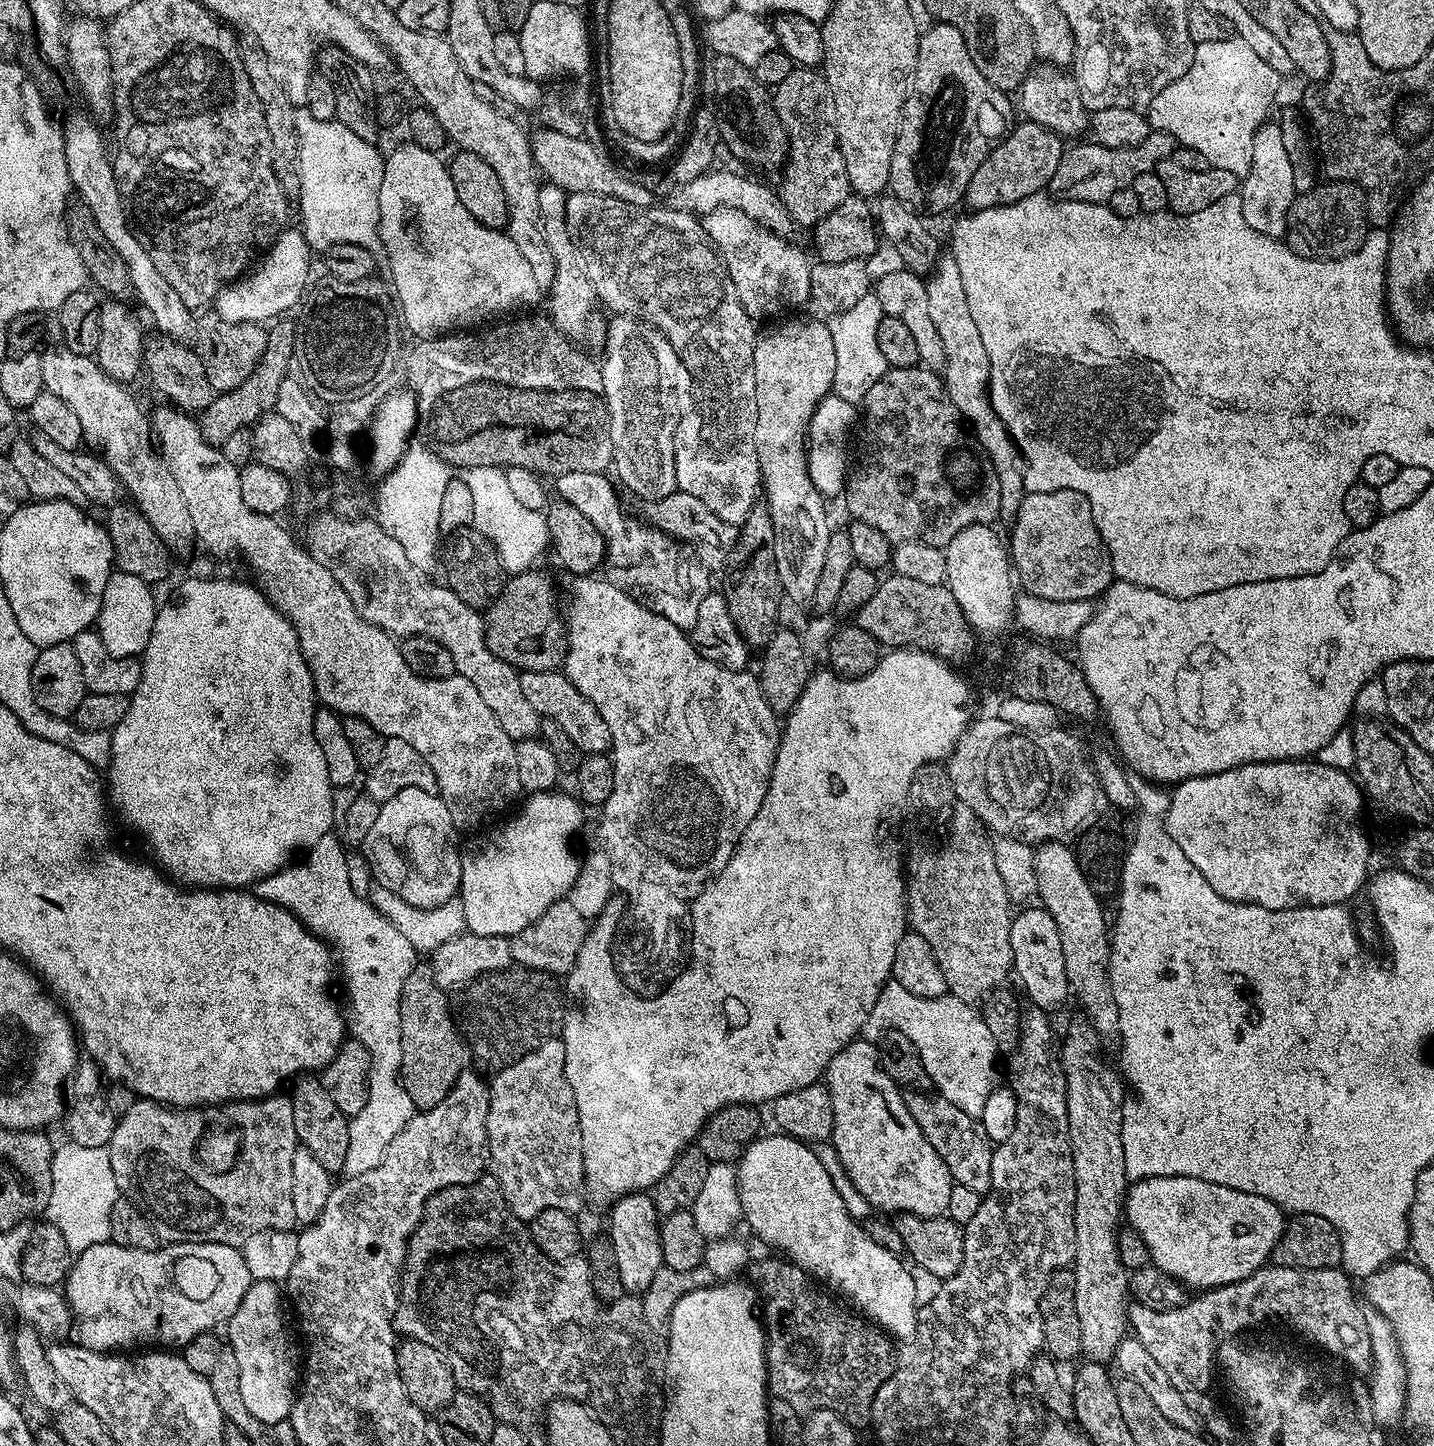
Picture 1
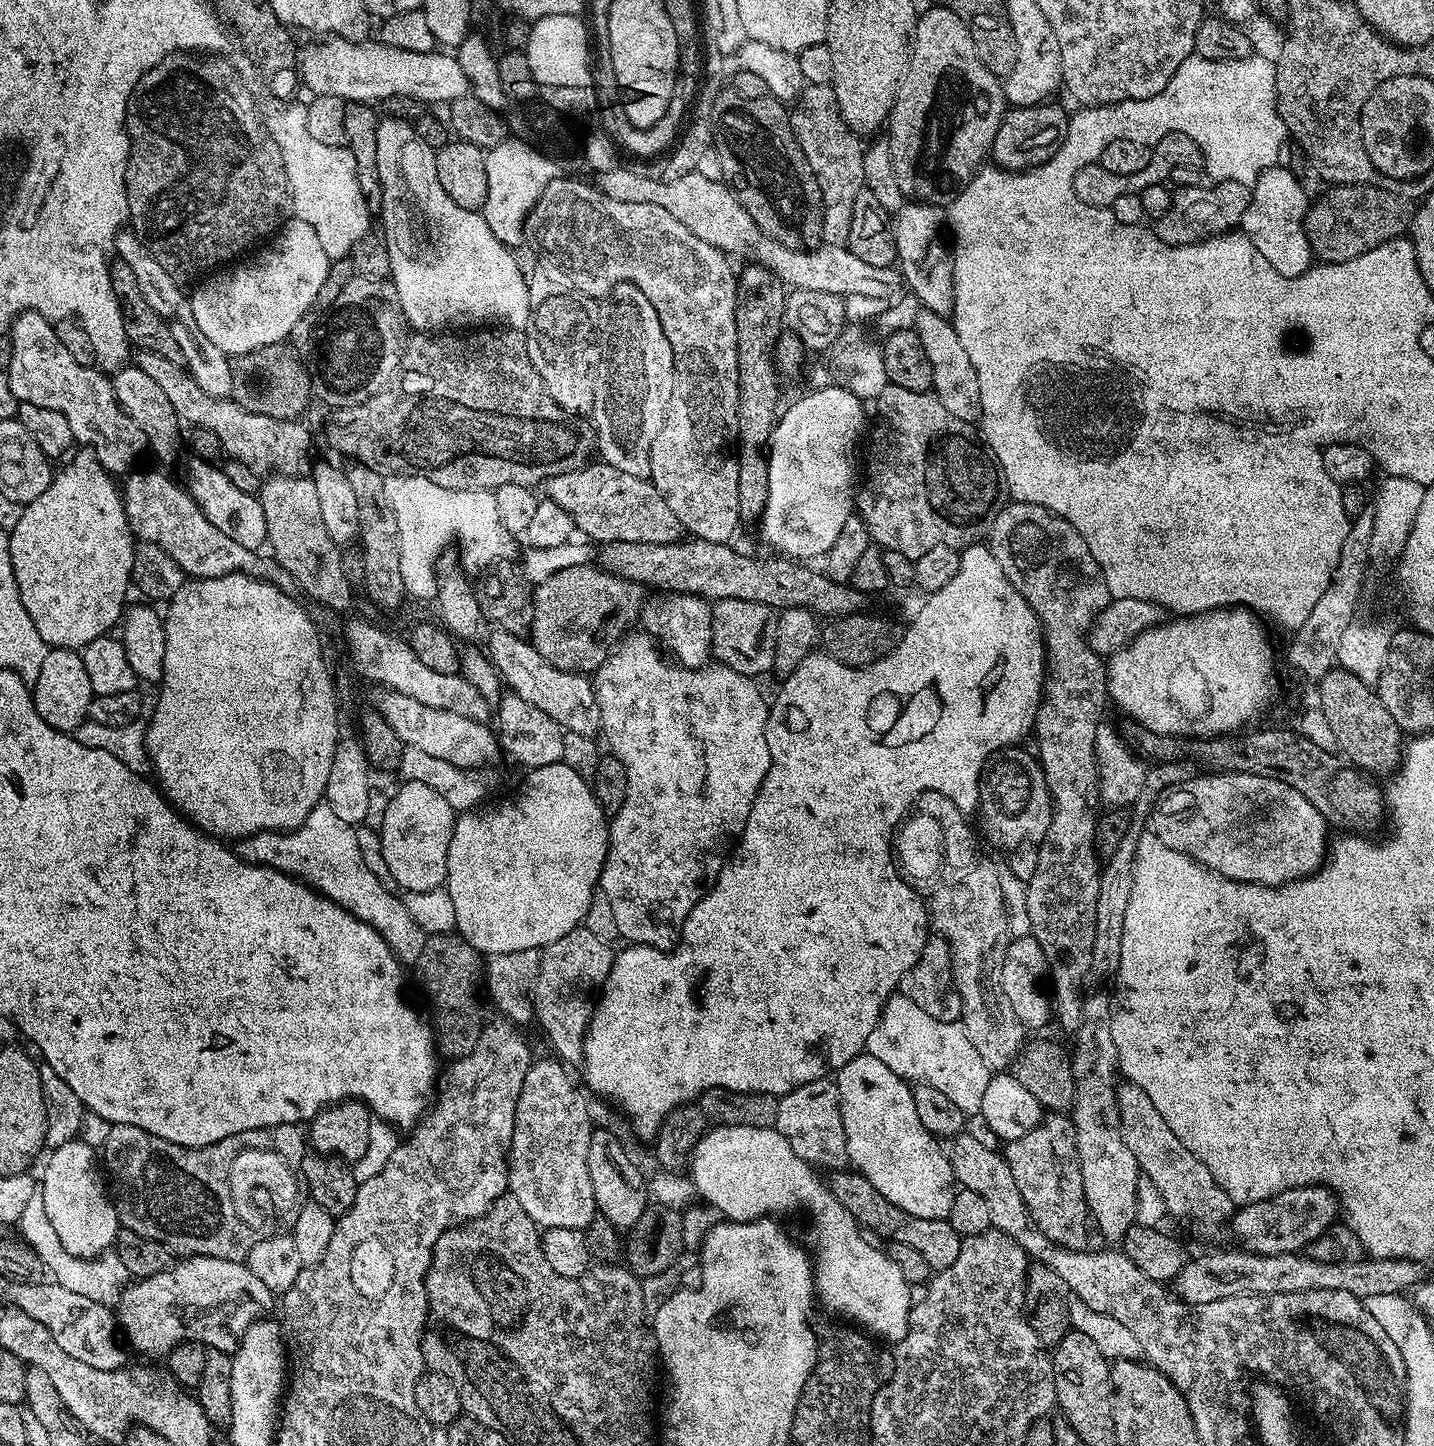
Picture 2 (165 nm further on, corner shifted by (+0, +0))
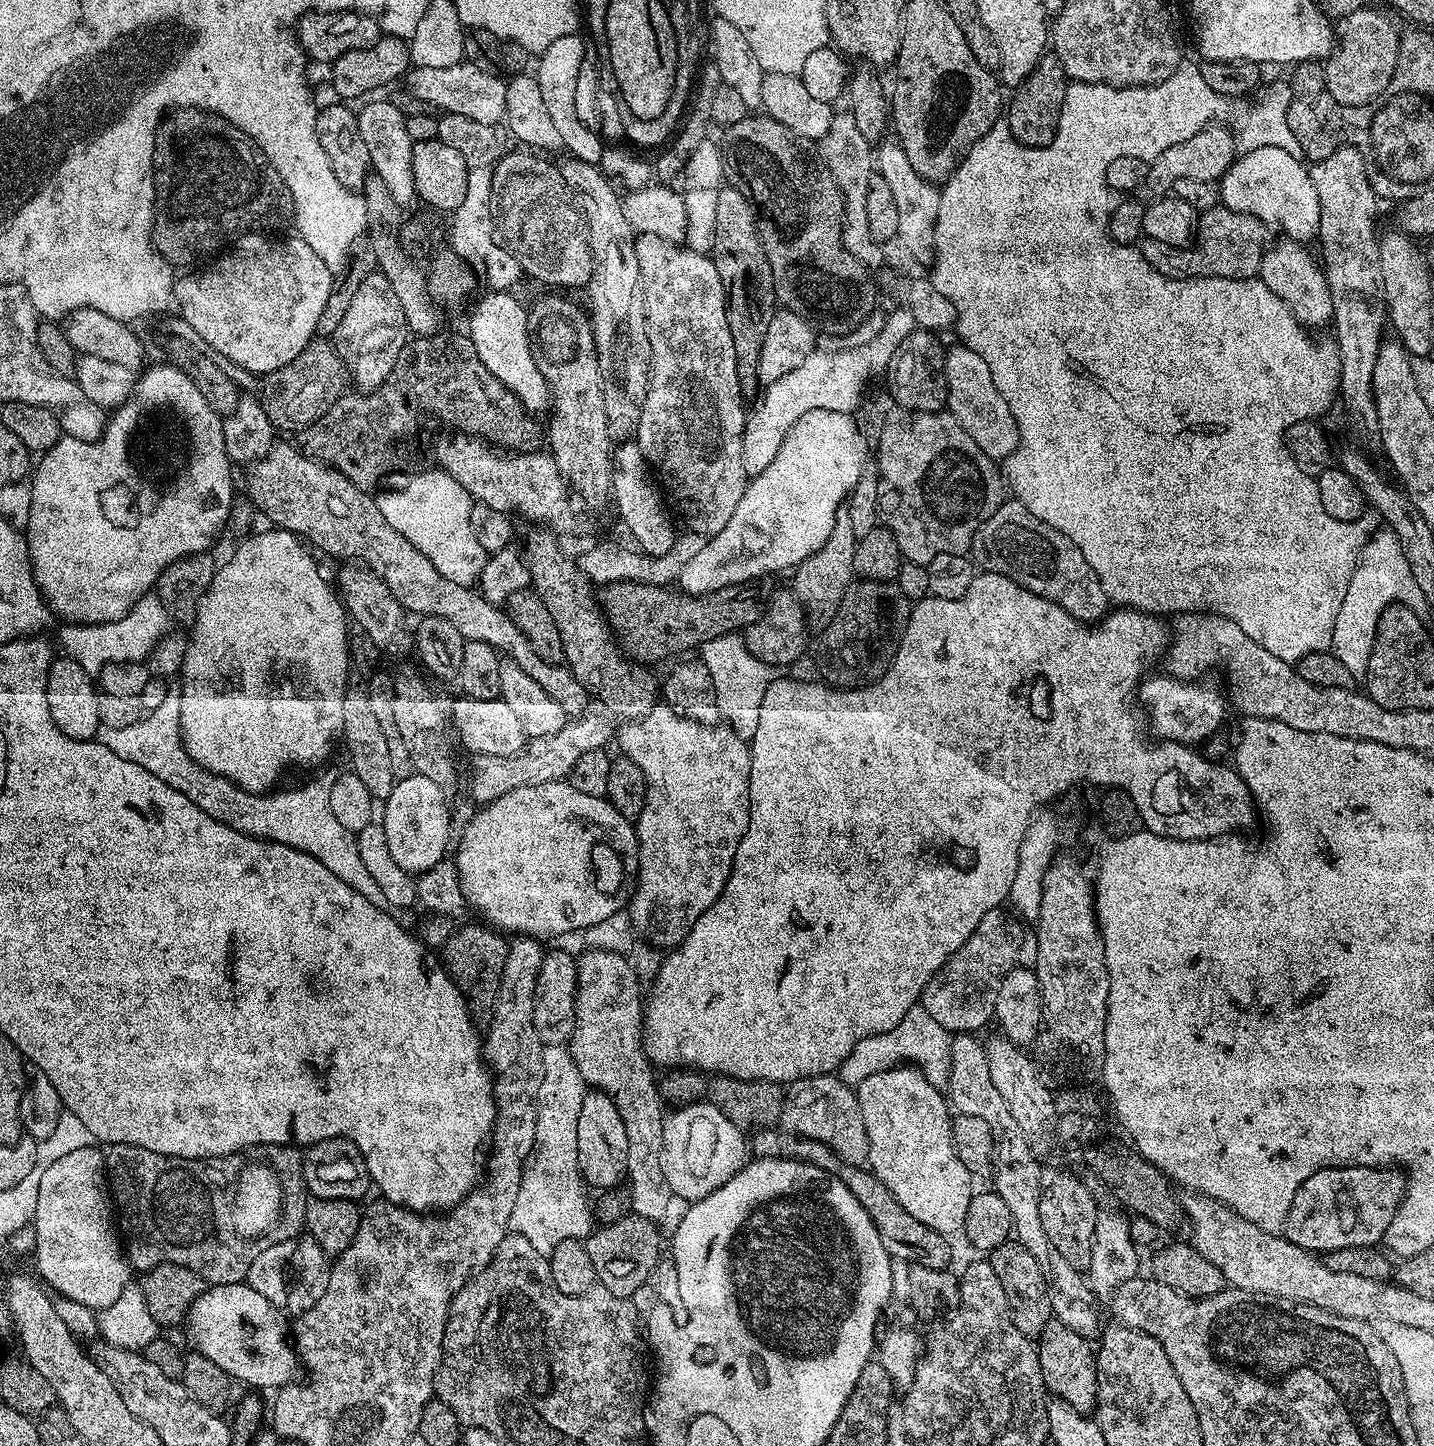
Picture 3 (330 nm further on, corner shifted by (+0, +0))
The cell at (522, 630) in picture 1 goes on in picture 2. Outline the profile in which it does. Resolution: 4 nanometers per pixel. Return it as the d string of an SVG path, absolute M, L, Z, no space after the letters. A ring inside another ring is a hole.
M591 563L558 570L541 584L535 585L530 629L532 645L536 647L538 654L542 654L542 658L546 658L546 662L550 662L550 666L558 666L558 670L581 674L595 673L596 669L602 666L602 662L606 662L618 642L623 641L629 629L639 621L641 609L646 603L644 592L645 589L632 580L623 580L621 576L605 572L603 568Z

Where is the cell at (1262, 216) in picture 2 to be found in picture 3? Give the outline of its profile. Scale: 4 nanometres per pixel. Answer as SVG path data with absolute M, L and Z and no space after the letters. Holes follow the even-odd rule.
M1281 239L1281 244L1273 243L1265 251L1258 278L1294 314L1294 318L1305 329L1320 328L1333 323L1334 306L1332 305L1331 290L1328 288L1327 280L1321 265L1317 263L1315 257L1307 252L1303 243Z

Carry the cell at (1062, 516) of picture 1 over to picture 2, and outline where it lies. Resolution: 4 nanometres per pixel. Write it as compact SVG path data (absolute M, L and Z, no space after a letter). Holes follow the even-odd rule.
M1005 503L988 530L986 543L998 566L1002 566L1006 578L1010 578L1014 590L1026 598L1040 619L1040 627L1044 629L1047 664L1044 696L1036 715L1034 741L1040 751L1038 761L1052 796L1052 817L1048 833L1036 848L1034 874L1026 882L1026 911L1030 916L1031 935L1038 946L1042 946L1042 954L1046 954L1055 1021L1072 1032L1080 1025L1084 987L1091 974L1095 911L1102 867L1101 857L1096 851L1098 811L1095 804L1098 804L1100 786L1100 769L1096 766L1096 731L1105 719L1104 707L1110 704L1108 665L1105 657L1098 655L1090 646L1088 631L1096 615L1113 598L1106 586L1106 578L1098 562L1094 562L1094 554L1090 554L1090 546L1086 546L1082 534L1078 534L1070 522L1042 506Z

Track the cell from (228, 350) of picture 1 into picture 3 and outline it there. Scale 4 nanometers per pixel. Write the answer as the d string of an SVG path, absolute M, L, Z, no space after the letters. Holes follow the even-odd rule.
M313 338L286 366L267 373L259 385L258 392L273 429L295 433L301 428L309 428L338 398L345 395L350 377L336 346L328 338Z

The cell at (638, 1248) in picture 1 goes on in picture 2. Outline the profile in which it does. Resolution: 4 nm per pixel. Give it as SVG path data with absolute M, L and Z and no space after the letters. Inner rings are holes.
M593 1131L590 1154L586 1154L586 1166L590 1166L590 1182L594 1186L594 1202L599 1215L606 1217L616 1229L631 1230L638 1218L648 1208L648 1180L640 1168L628 1157L628 1152L616 1141L612 1132Z

